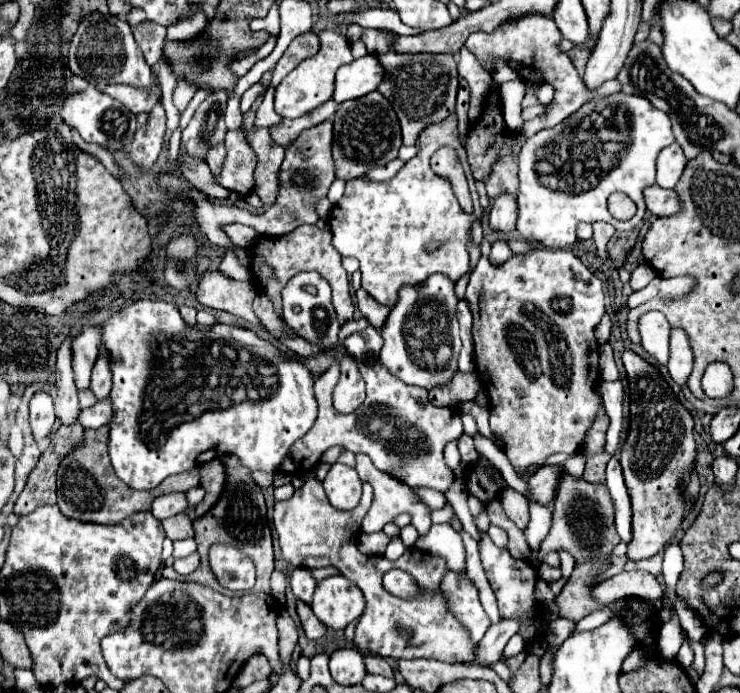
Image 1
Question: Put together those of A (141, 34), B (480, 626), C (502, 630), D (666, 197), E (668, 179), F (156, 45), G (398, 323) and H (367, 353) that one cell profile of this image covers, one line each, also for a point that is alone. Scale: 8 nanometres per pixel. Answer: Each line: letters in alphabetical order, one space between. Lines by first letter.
A F
B
C
D
E
G
H

